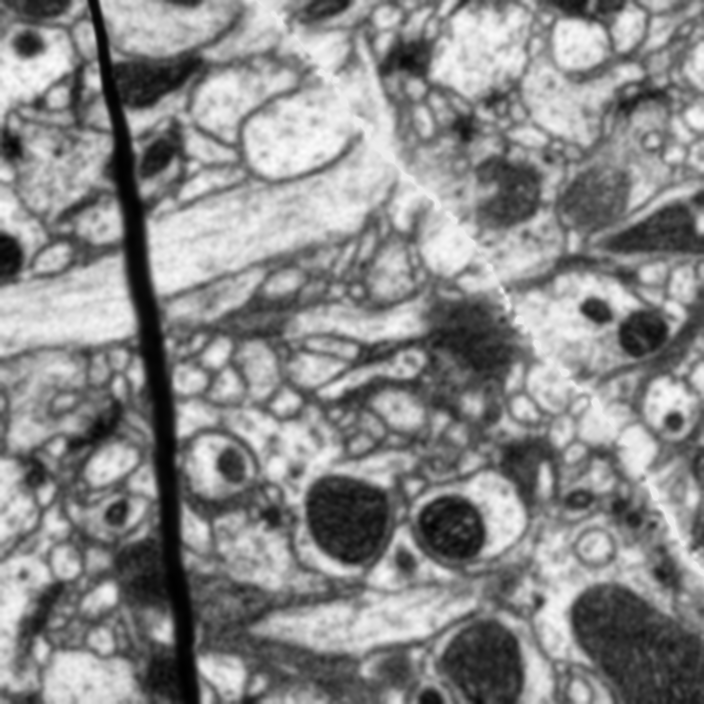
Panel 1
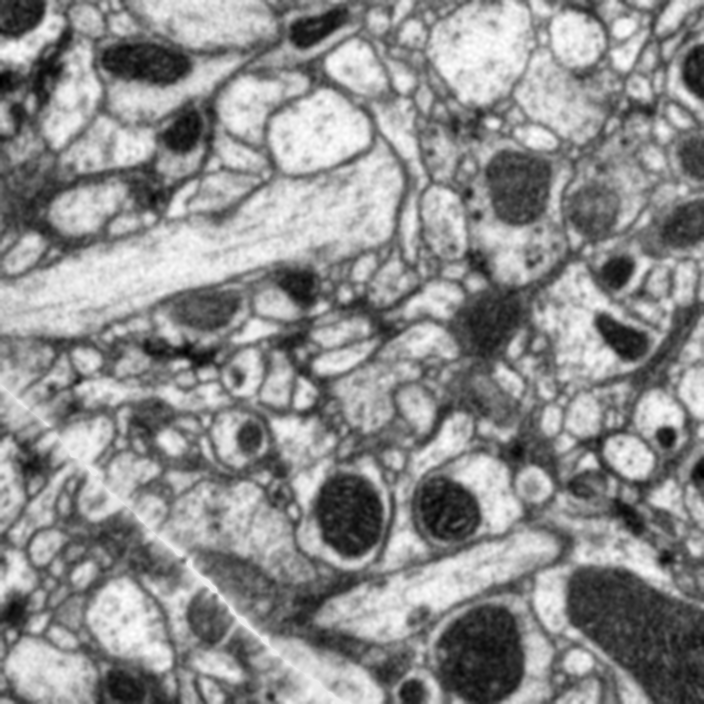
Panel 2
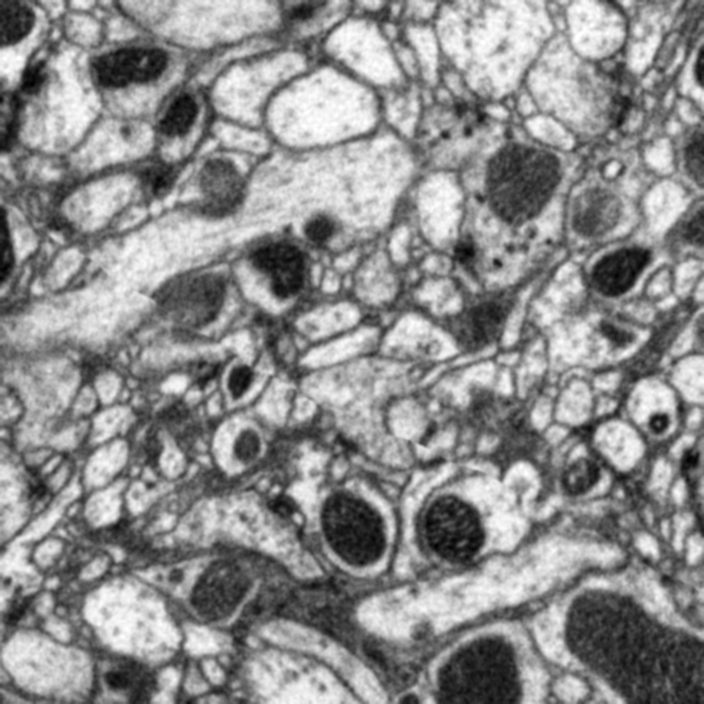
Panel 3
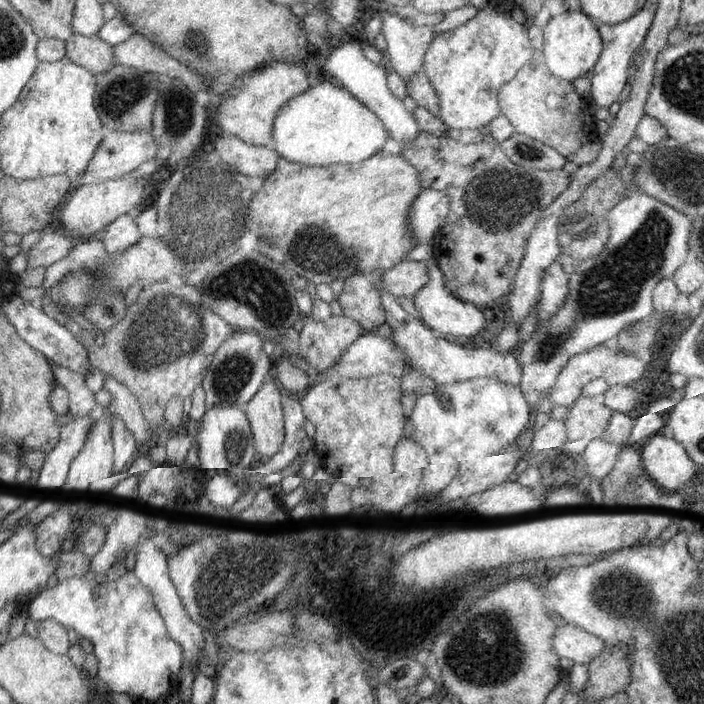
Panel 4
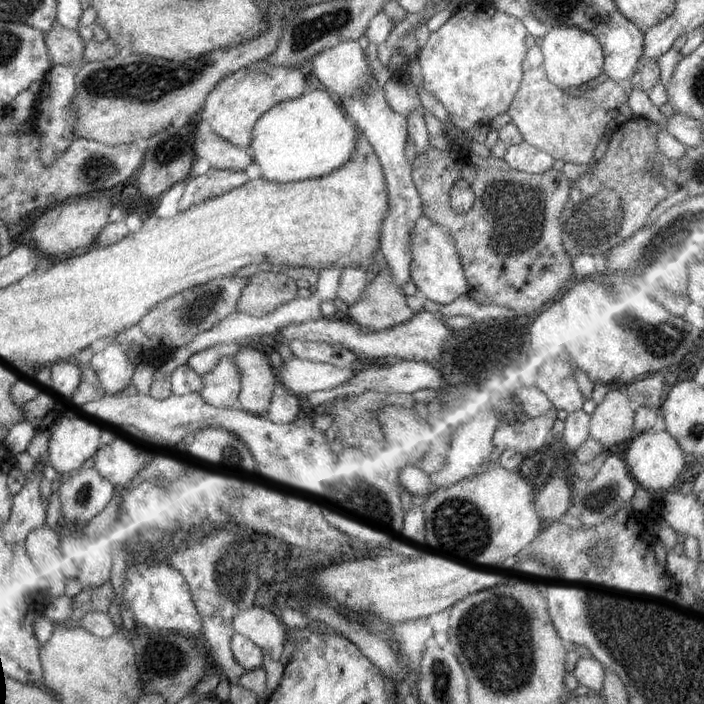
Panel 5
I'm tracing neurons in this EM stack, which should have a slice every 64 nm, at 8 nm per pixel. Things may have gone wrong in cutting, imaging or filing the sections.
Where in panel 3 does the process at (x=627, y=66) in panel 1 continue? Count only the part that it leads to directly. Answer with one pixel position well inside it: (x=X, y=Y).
(x=565, y=86)

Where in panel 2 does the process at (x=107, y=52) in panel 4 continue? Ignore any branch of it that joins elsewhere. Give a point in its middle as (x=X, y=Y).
(x=88, y=20)

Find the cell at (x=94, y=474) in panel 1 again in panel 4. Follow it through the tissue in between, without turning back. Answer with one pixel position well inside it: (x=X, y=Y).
(x=95, y=464)

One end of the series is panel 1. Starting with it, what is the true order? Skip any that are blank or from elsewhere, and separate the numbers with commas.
1, 5, 2, 3, 4

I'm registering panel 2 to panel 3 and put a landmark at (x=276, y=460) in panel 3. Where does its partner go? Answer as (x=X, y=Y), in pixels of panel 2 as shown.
(x=281, y=449)

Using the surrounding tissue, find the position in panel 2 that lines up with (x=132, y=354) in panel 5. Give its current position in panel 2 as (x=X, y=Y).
(x=152, y=343)

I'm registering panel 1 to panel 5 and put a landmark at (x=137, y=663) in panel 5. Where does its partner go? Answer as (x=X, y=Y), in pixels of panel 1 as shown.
(x=136, y=684)

